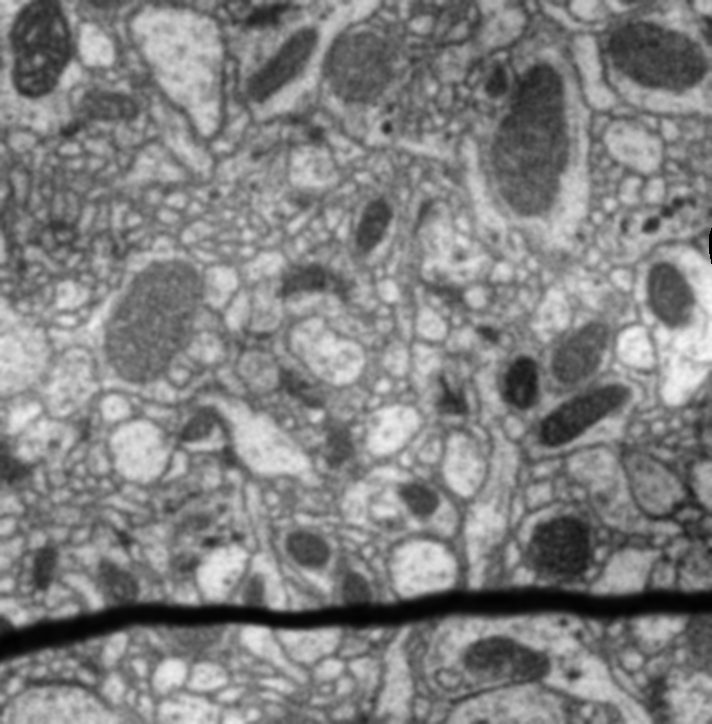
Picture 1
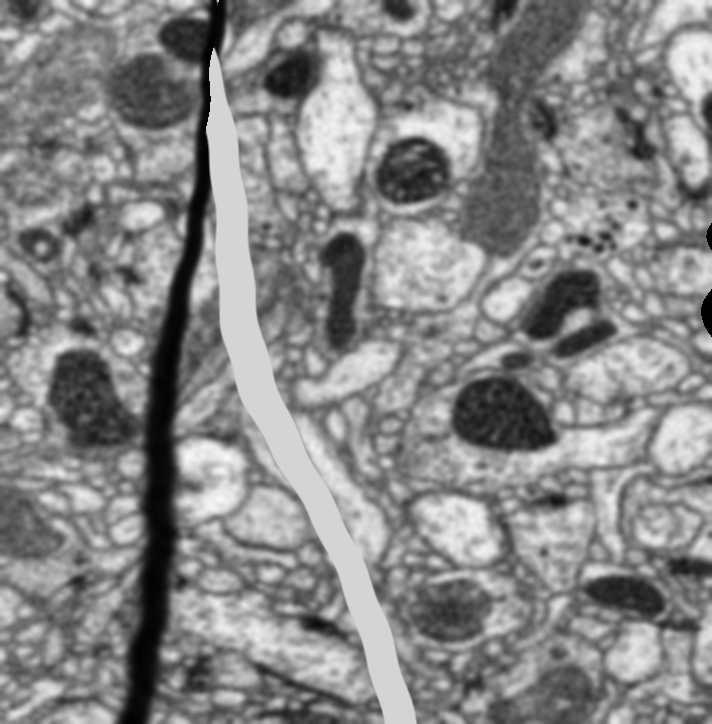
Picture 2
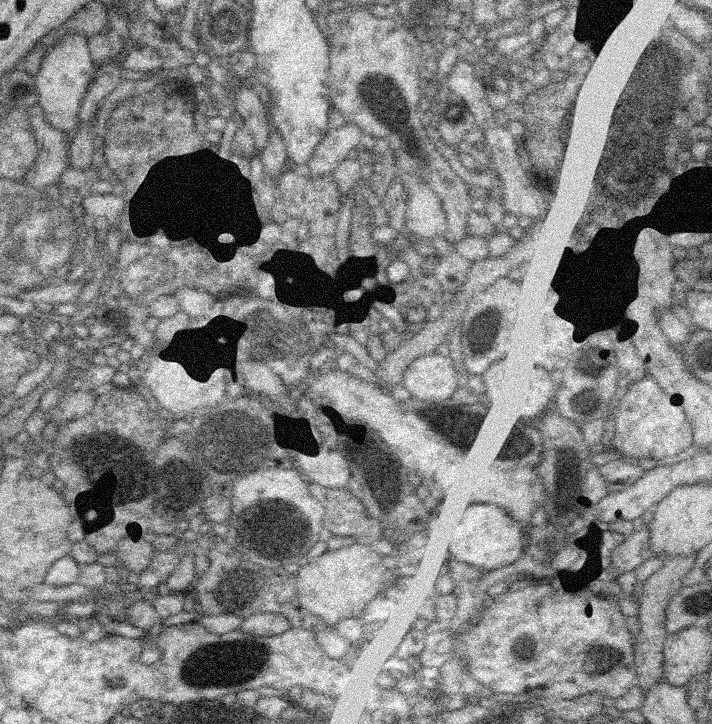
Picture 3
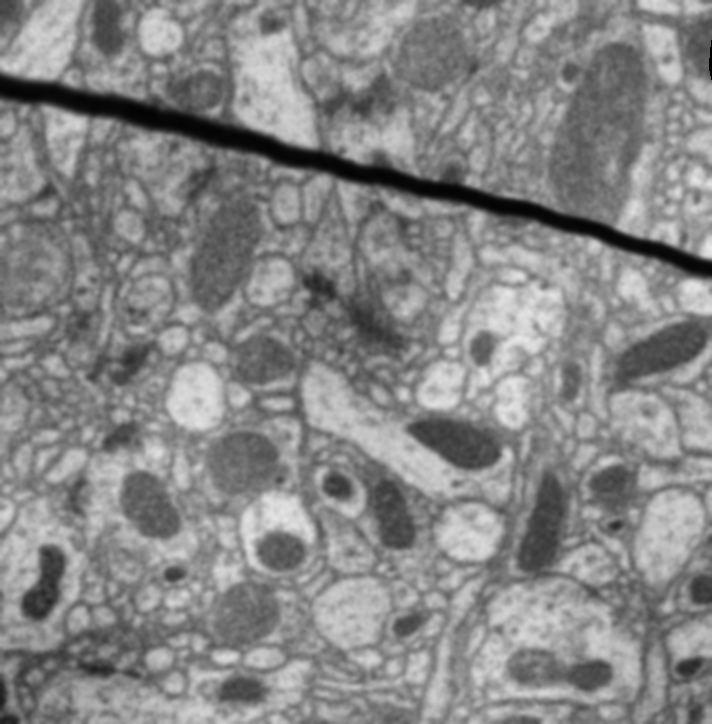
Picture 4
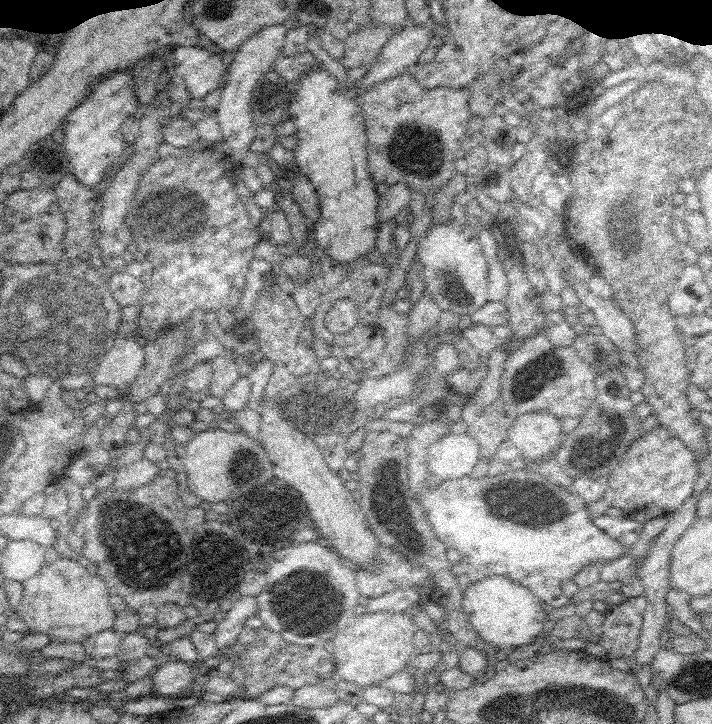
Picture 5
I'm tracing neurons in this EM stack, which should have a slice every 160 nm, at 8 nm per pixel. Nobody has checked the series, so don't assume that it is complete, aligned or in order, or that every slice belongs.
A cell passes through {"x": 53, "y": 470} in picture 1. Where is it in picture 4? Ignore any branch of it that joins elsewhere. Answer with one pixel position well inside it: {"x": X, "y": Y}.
{"x": 210, "y": 277}

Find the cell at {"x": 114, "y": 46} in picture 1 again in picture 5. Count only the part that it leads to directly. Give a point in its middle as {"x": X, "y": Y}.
{"x": 203, "y": 72}

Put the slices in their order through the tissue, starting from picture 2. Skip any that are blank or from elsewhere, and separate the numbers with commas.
2, 5, 3, 4, 1

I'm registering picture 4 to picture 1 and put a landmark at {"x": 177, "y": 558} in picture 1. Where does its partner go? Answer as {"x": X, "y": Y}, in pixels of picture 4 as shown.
{"x": 221, "y": 490}

